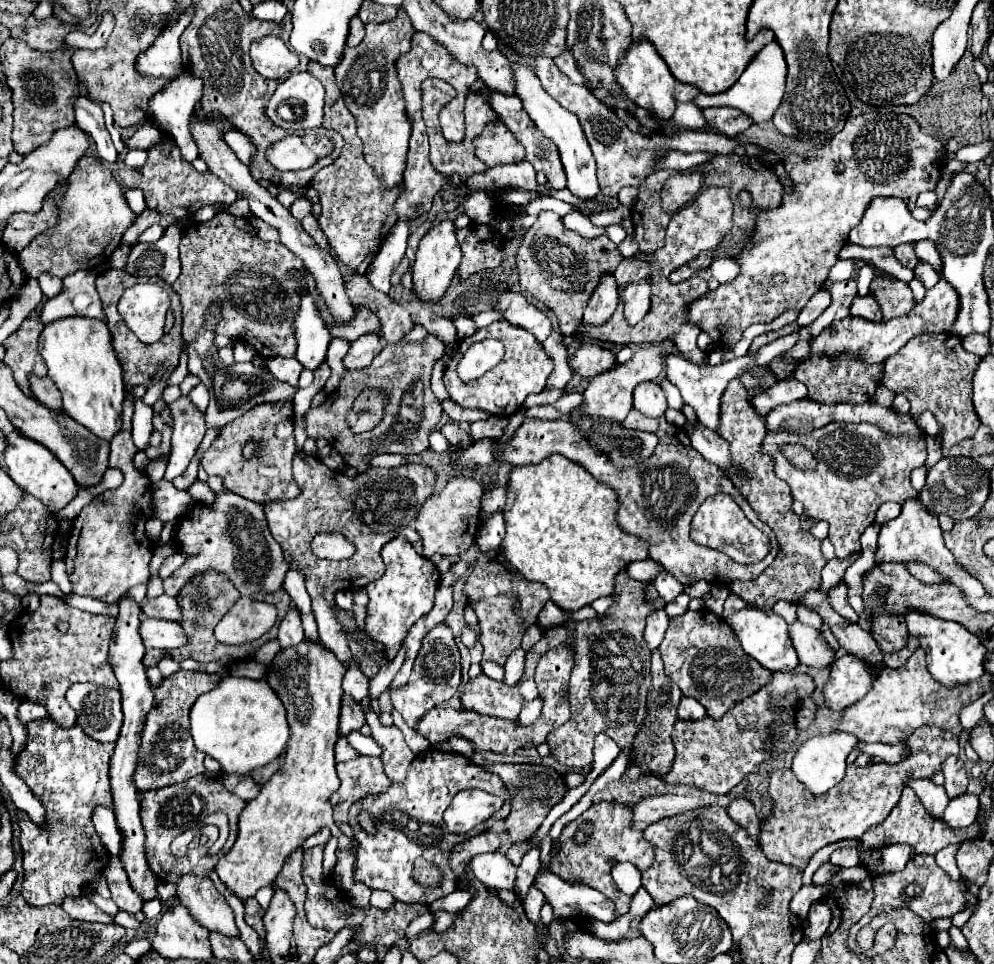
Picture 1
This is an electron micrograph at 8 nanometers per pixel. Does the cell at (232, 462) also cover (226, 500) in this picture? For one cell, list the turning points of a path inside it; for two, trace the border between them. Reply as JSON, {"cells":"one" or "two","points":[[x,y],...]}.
{"cells":"two","points":[[209,476],[224,478],[225,486],[230,491],[263,506]]}

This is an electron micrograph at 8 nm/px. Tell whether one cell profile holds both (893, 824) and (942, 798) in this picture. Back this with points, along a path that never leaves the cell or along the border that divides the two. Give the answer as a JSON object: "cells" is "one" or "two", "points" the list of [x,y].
{"cells":"two","points":[[905,787],[909,787],[916,793],[924,807],[928,810],[928,813],[931,813],[934,817],[942,818]]}

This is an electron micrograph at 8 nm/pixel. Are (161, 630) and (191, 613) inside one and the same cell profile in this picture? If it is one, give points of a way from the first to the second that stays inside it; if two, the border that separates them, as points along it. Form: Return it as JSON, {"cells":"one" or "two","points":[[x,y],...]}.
{"cells":"two","points":[[147,650],[151,648],[158,648],[159,650],[179,649],[188,644],[188,636],[179,622]]}

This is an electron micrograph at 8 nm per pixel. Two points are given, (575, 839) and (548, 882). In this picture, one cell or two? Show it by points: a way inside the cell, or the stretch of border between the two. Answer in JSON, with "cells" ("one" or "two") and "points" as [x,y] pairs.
{"cells":"two","points":[[559,839],[560,851],[558,851],[556,857],[552,857],[549,870],[568,883],[583,886],[589,885],[597,889],[613,903],[615,918]]}

